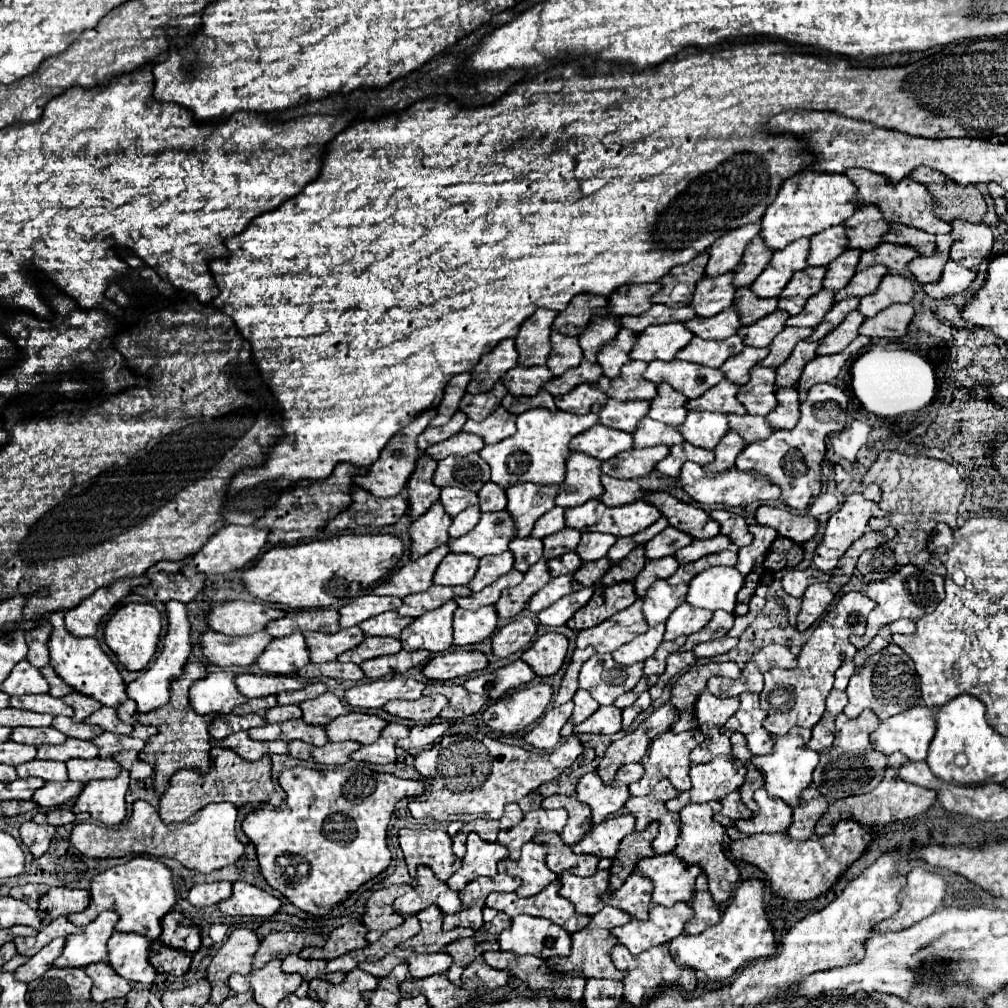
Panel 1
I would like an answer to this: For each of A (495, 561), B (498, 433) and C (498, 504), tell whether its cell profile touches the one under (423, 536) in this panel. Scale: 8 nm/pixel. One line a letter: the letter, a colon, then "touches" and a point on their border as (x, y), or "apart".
A: apart
B: apart
C: apart

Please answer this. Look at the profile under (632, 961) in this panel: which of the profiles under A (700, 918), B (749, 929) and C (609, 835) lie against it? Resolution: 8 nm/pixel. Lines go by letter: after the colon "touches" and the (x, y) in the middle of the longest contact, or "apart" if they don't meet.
A: apart
B: touches (673, 958)
C: apart

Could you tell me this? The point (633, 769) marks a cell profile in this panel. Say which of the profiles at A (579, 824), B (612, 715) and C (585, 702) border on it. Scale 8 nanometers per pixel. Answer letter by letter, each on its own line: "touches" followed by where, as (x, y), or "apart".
A: touches (585, 804)
B: apart
C: apart

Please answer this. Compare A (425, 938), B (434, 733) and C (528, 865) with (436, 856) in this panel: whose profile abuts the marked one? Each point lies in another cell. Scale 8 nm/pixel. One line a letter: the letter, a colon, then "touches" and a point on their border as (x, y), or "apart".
A: apart
B: apart
C: apart

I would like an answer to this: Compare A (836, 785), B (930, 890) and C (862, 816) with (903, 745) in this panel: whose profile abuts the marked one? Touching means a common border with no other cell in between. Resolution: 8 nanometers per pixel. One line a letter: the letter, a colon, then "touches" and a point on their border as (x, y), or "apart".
A: touches (871, 741)
B: apart
C: touches (899, 751)

